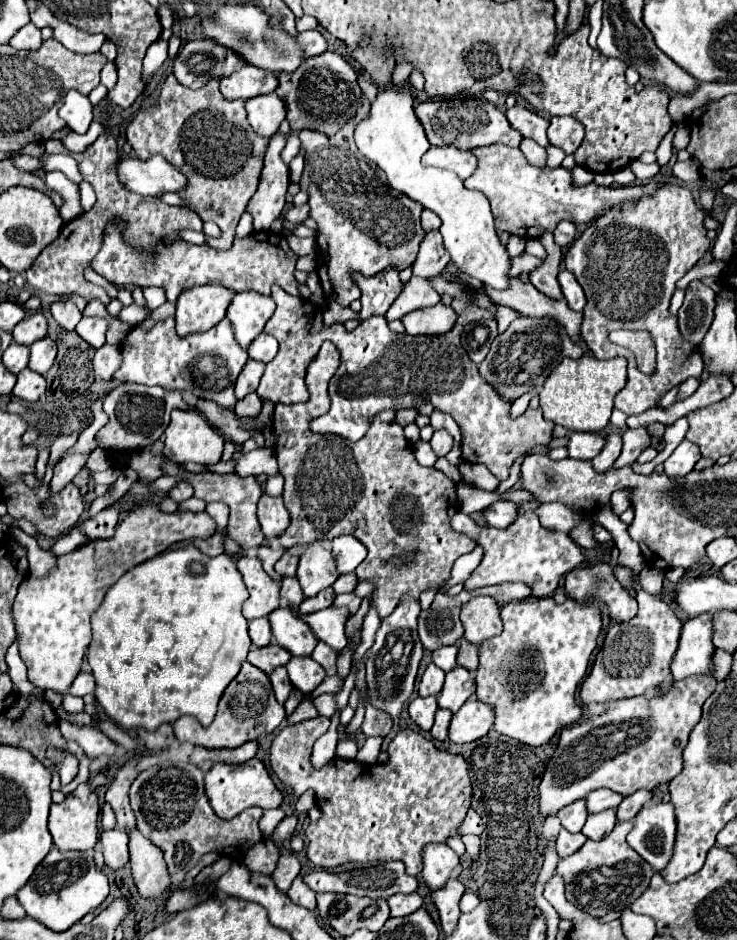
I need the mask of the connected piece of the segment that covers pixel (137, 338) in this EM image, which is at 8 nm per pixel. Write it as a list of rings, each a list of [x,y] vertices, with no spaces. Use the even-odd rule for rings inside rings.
[[[165,318],[149,330],[143,326],[133,326],[121,344],[121,354],[123,354],[123,362],[121,362],[121,368],[113,374],[115,380],[137,382],[137,384],[145,384],[145,386],[161,386],[165,390],[191,388],[195,378],[189,372],[191,370],[189,364],[193,364],[197,358],[201,358],[201,356],[221,358],[227,368],[227,386],[225,388],[209,388],[201,394],[201,398],[213,400],[225,408],[233,408],[237,404],[237,398],[233,394],[233,384],[247,362],[247,352],[237,344],[237,340],[233,336],[233,328],[227,318],[221,320],[215,328],[207,330],[207,332],[195,332],[185,338],[177,336],[173,318]]]

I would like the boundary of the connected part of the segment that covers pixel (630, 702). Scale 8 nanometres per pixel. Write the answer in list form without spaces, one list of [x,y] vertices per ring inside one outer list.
[[[697,674],[673,682],[665,694],[655,686],[653,692],[611,702],[607,712],[563,728],[557,750],[547,762],[539,784],[539,816],[555,816],[563,806],[585,800],[587,794],[597,788],[609,788],[627,796],[639,788],[653,790],[673,780],[673,776],[681,772],[681,752],[715,684],[713,676]]]

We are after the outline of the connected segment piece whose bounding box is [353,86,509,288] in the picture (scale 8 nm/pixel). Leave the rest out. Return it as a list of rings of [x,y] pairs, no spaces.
[[[407,86],[379,90],[377,98],[371,102],[369,118],[355,126],[353,136],[359,152],[387,174],[391,188],[403,192],[441,218],[443,226],[439,230],[443,234],[445,248],[461,272],[467,272],[487,286],[507,288],[509,254],[495,234],[489,200],[477,190],[467,190],[459,176],[453,172],[421,166],[421,156],[429,150],[431,144],[425,138],[425,130],[419,118],[415,116],[413,96]]]

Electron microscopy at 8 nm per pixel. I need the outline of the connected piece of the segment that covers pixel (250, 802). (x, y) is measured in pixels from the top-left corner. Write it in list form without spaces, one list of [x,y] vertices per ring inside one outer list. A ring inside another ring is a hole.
[[[257,758],[247,760],[243,764],[237,764],[237,766],[213,764],[213,768],[205,774],[205,794],[209,798],[213,812],[223,820],[231,820],[251,806],[259,806],[259,808],[267,810],[279,808],[279,804],[283,802],[283,796],[275,788],[267,768]]]

